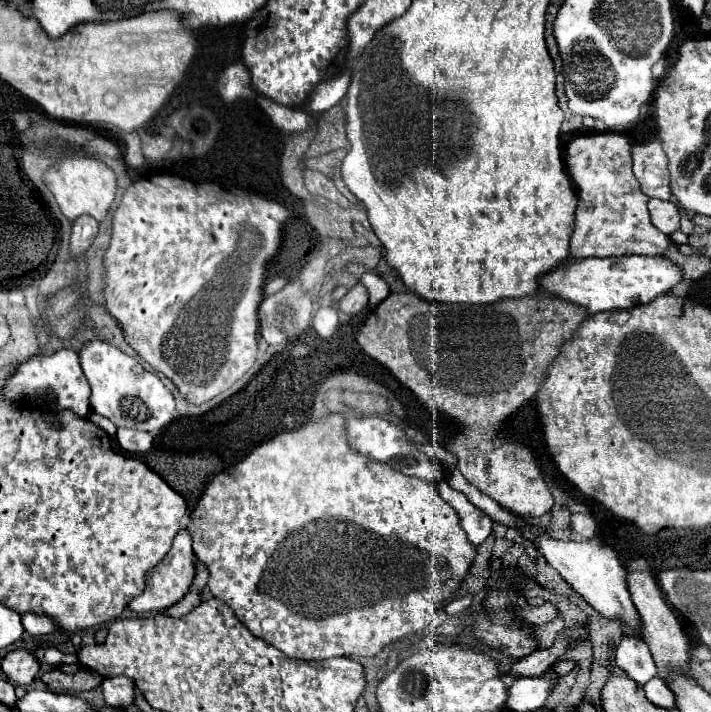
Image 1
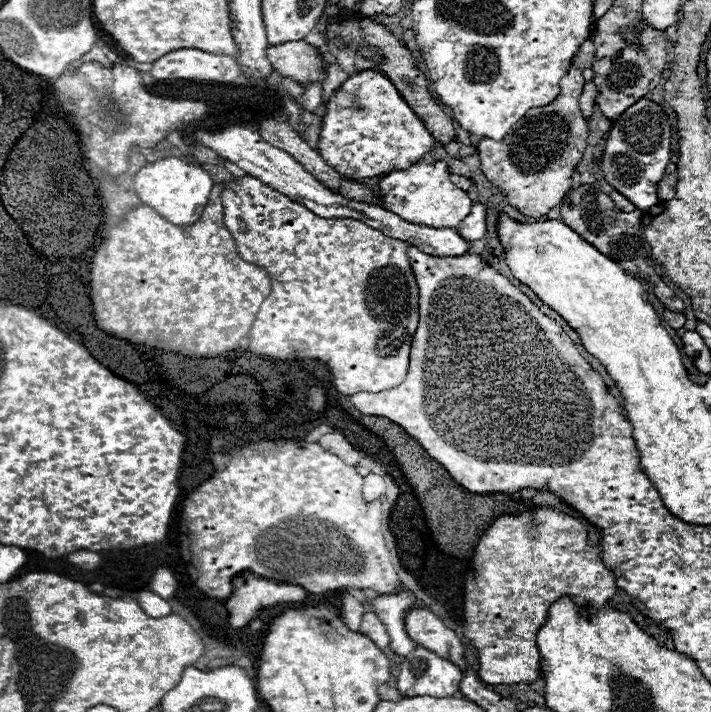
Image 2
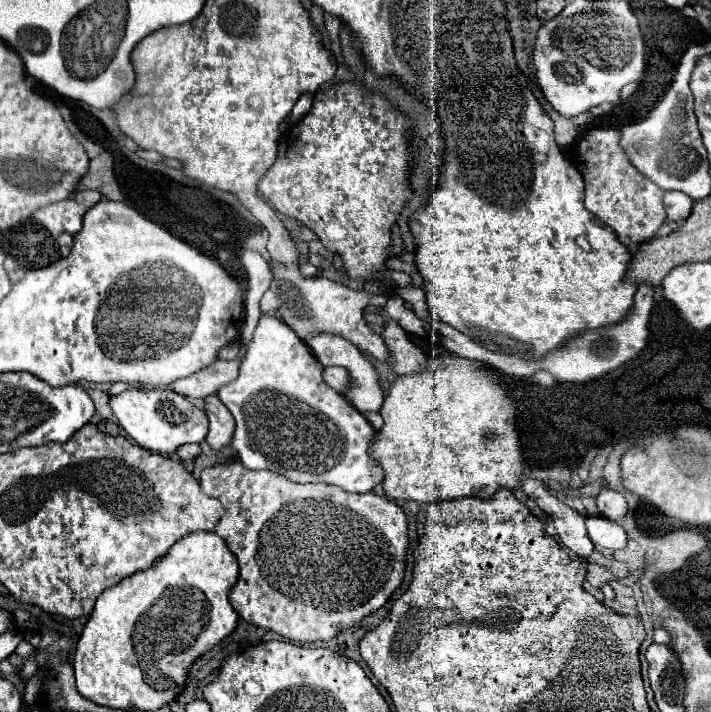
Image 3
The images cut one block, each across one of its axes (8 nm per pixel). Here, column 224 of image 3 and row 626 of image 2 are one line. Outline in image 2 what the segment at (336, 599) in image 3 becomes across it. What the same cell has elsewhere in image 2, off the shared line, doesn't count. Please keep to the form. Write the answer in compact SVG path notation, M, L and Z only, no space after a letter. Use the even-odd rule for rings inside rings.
M534 506L520 514L500 514L480 536L464 586L464 636L478 650L480 680L486 684L532 684L540 680L542 668L536 632L546 624L552 602L568 594L578 604L590 604L590 614L594 616L600 606L610 604L616 590L614 572L602 562L602 548L588 544L586 526L574 516L558 512L552 506ZM506 620L512 620L514 626L506 626Z

